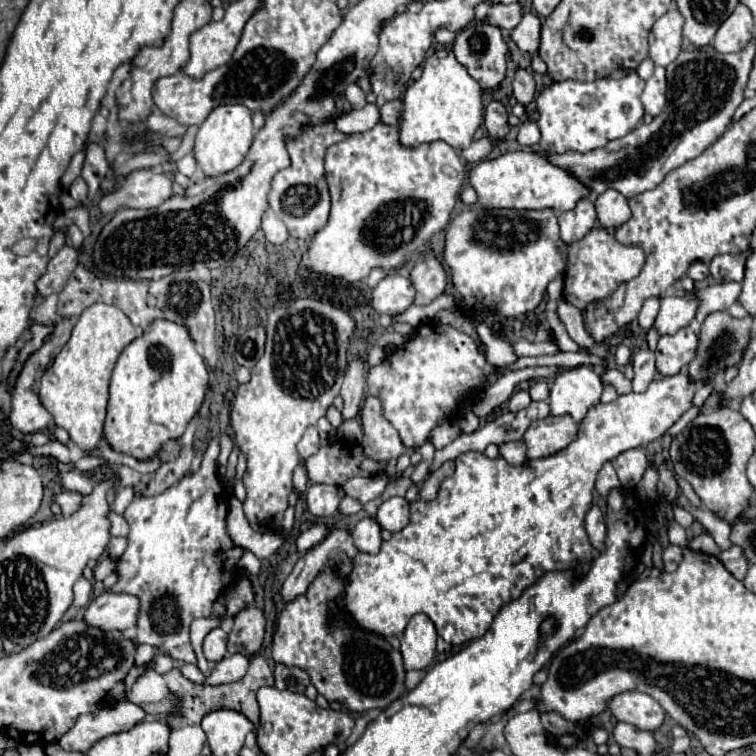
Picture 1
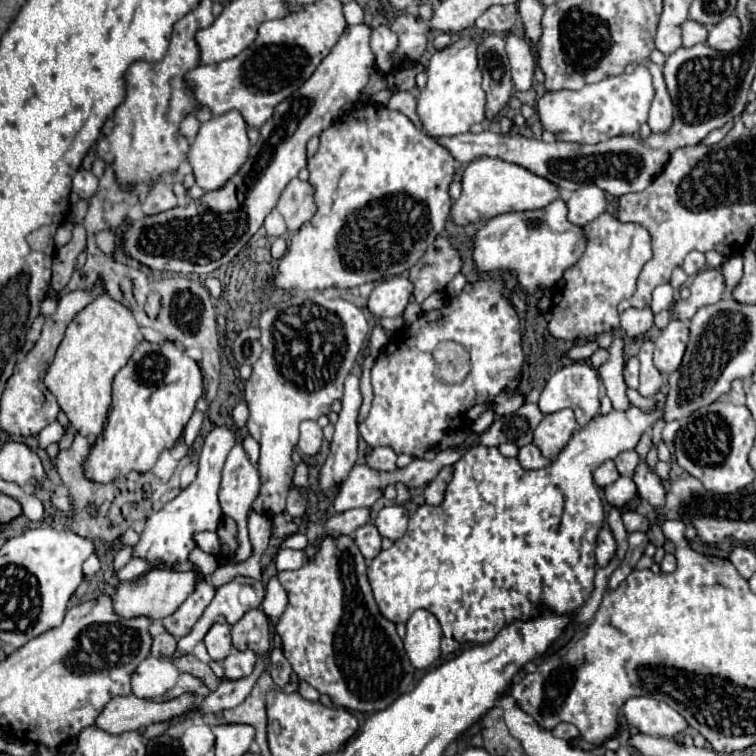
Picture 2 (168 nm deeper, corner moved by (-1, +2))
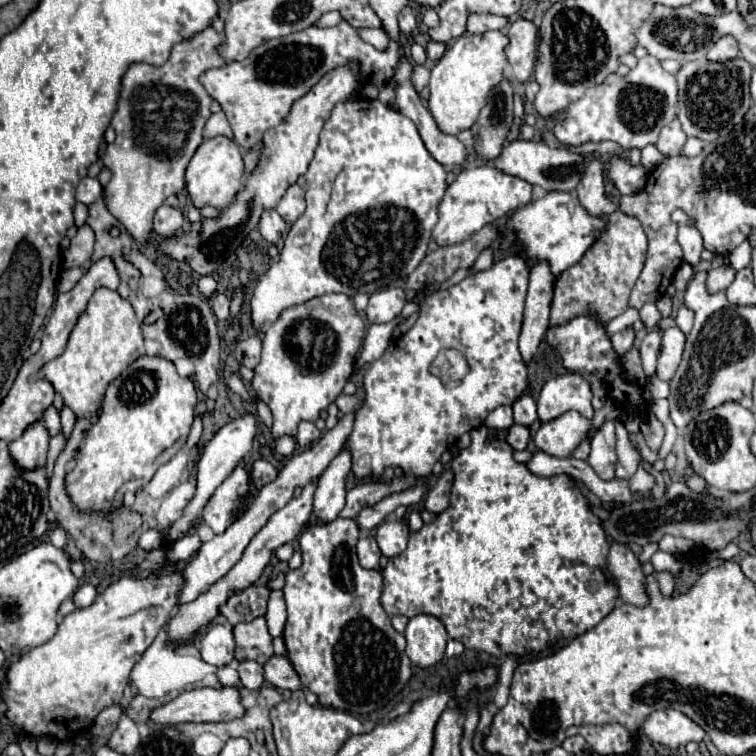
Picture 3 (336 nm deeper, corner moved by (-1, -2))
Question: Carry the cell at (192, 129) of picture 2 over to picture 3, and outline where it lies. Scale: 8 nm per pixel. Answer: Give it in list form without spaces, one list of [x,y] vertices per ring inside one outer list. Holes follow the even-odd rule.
[[[224,112],[212,114],[204,126],[204,138],[214,138],[214,136],[232,136],[232,130],[228,126]]]

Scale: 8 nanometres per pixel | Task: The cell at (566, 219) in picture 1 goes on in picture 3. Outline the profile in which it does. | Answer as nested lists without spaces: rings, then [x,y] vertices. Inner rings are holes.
[[[596,158],[588,162],[586,172],[576,188],[576,194],[582,208],[590,216],[604,218],[616,210],[616,206],[606,198],[606,192],[604,192],[604,164]]]

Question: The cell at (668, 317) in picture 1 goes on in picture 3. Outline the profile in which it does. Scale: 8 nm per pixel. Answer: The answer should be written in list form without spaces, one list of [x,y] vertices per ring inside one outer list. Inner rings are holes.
[[[720,266],[716,270],[710,270],[708,278],[706,278],[706,290],[708,290],[708,294],[716,294],[716,292],[726,290],[732,284],[734,274],[736,272],[730,266]]]

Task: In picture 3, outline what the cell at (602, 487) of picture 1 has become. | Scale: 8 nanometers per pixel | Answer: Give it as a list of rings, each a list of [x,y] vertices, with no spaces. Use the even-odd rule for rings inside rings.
[[[606,420],[594,434],[592,434],[592,452],[588,456],[588,464],[602,480],[614,478],[616,468],[616,434],[612,420]]]

